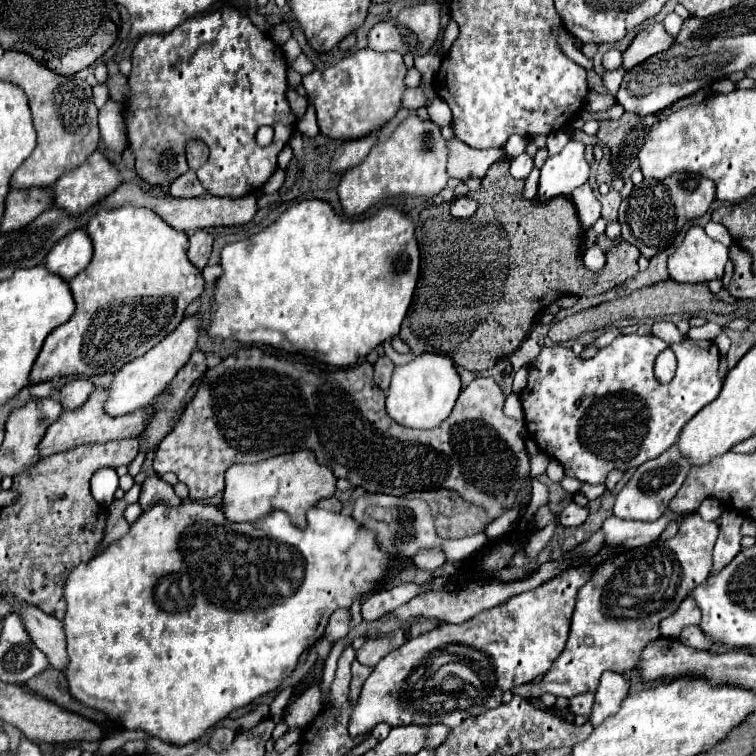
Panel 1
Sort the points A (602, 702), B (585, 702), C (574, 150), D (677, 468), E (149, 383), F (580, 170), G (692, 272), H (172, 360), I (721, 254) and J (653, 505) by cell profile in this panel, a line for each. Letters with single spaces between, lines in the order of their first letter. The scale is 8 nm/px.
A
B
C F
D J
E H
G I

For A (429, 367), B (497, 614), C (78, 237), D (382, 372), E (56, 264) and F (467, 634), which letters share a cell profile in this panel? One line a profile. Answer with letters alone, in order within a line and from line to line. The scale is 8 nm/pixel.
A
B F
C E
D

